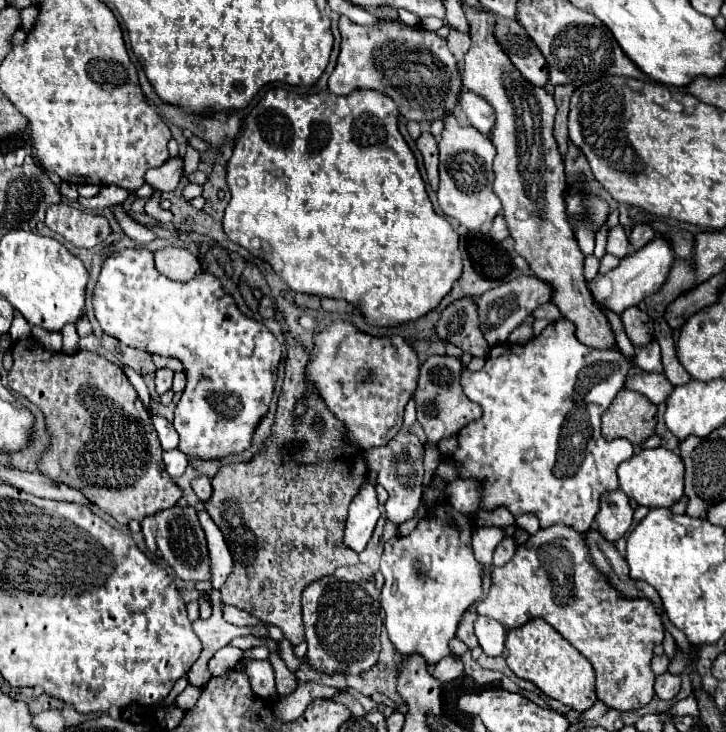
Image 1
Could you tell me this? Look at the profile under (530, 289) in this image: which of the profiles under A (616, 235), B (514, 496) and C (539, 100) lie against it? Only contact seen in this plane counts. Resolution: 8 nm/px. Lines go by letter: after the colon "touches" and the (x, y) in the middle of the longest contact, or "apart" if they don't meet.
A: apart
B: touches (498, 343)
C: touches (543, 282)

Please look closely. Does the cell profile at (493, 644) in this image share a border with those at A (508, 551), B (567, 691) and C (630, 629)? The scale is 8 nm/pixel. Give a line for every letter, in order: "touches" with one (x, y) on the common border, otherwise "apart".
A: apart
B: touches (505, 642)
C: touches (494, 619)

